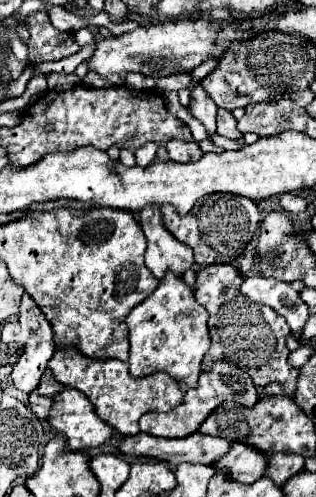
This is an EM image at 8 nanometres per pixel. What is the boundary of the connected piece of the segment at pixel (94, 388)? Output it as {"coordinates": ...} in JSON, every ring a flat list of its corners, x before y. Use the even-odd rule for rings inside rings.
{"coordinates":[[75,346,57,348,53,358,47,364,55,376,57,382,61,382,67,388,81,390,95,406,101,420,111,424,117,432,129,436,139,432,139,418,143,412,157,410,157,412,169,412,181,402,181,390,177,388,177,380,167,376,165,372,155,372,147,378,133,378,129,374,129,364,121,362,117,358,109,360,95,360,83,356]]}

